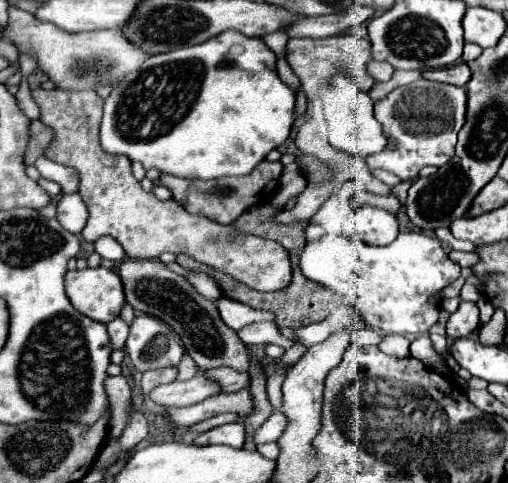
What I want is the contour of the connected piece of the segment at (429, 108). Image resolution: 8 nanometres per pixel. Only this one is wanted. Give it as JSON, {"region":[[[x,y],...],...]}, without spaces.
{"region":[[[418,80],[408,86],[392,90],[386,98],[374,102],[374,118],[382,124],[382,132],[388,140],[396,140],[396,146],[386,146],[382,152],[368,156],[370,170],[382,168],[394,172],[400,180],[416,180],[424,166],[440,168],[454,156],[456,134],[464,124],[466,92],[462,86],[450,86],[440,82]]]}

